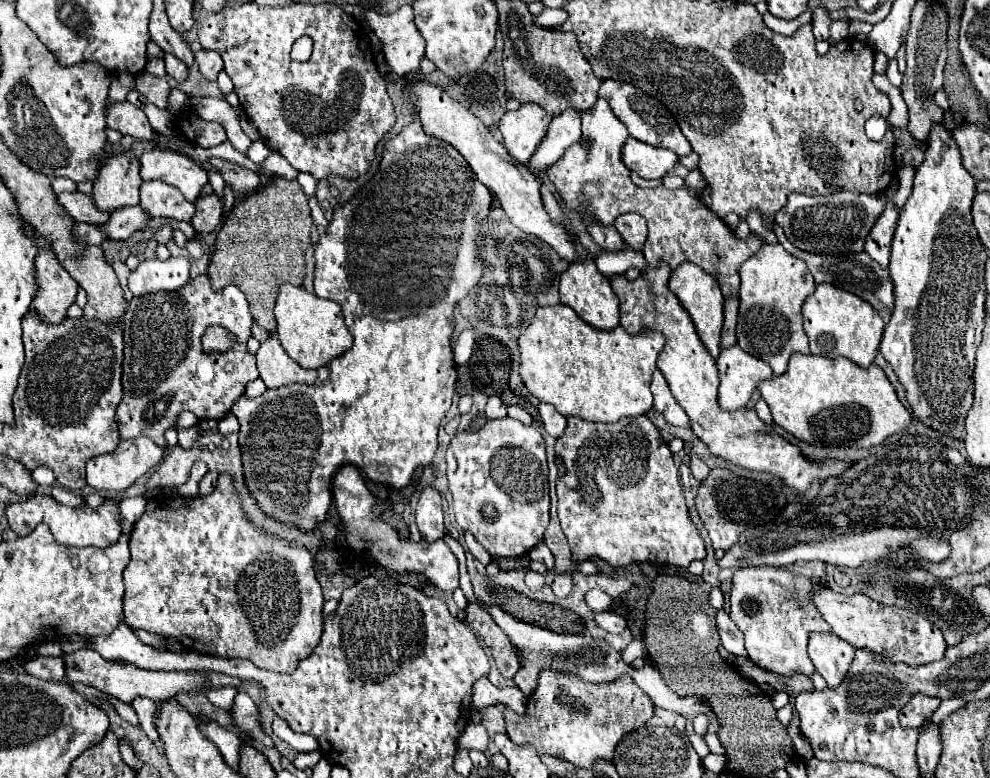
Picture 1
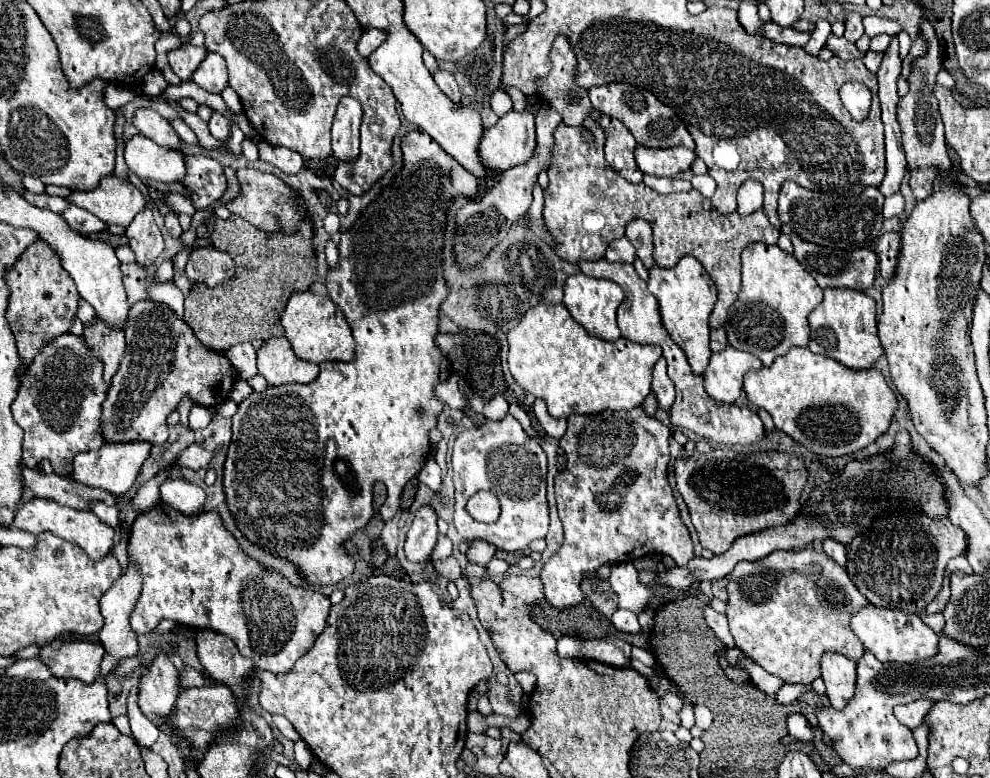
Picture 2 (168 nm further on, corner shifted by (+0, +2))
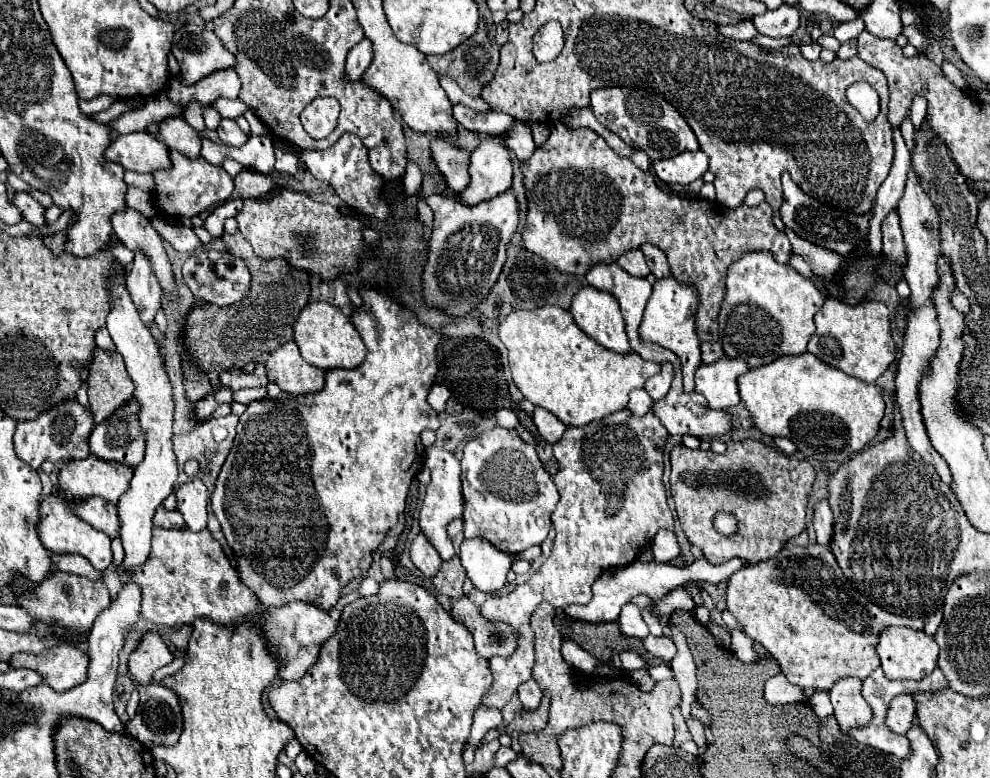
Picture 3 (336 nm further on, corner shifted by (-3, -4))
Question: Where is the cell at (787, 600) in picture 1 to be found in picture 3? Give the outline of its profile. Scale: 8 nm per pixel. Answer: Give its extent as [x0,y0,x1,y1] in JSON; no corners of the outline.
[728,545,923,691]

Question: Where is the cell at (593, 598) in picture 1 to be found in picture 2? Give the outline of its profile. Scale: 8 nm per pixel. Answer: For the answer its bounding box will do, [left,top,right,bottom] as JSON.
[609,563,661,613]

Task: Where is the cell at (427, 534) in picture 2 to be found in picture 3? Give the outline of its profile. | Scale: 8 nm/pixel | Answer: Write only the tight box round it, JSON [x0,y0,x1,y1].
[410,533,442,577]

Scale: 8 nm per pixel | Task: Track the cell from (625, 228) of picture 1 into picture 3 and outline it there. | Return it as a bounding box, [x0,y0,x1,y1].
[640,245,670,279]

